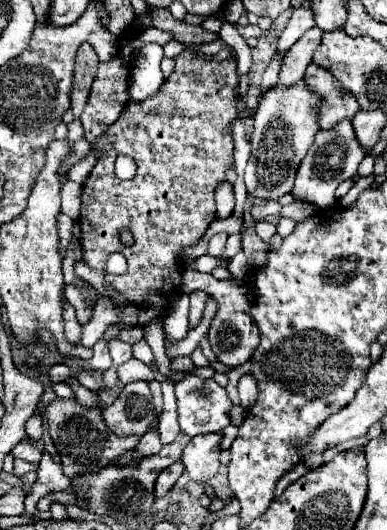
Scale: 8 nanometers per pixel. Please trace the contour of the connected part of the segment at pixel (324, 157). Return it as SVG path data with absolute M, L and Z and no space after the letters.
M342 120L336 128L332 130L320 130L316 134L316 140L312 144L312 148L308 150L306 158L302 160L298 174L296 174L296 182L292 188L292 196L300 202L312 202L320 208L332 208L336 204L334 198L334 190L338 188L340 182L352 178L356 174L358 164L362 162L362 158L368 152L364 152L356 140L356 134L352 130L350 120Z

